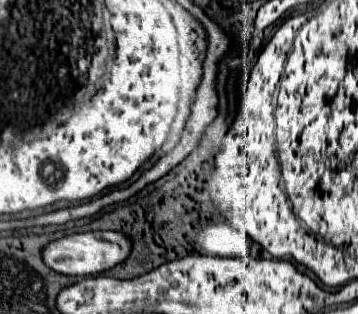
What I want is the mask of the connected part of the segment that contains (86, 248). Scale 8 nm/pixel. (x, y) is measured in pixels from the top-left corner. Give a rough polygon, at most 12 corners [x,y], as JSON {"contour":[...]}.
{"contour":[[89,231],[49,243],[57,273],[89,277],[129,257],[125,233]]}

